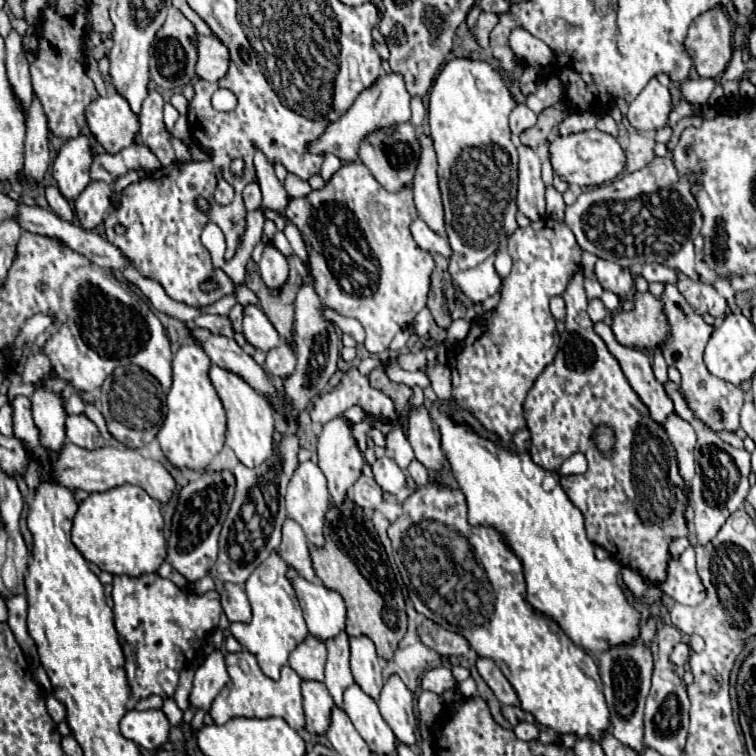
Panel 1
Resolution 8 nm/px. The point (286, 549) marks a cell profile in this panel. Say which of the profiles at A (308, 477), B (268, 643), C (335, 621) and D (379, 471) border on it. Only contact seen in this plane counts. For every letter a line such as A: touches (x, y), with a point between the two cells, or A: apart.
A: touches (301, 527)
B: touches (281, 557)
C: touches (300, 573)
D: apart

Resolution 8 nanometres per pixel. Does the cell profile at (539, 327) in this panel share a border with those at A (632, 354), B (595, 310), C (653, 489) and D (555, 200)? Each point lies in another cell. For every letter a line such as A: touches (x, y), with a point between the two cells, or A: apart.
A: apart
B: apart
C: touches (536, 379)
D: touches (554, 218)

